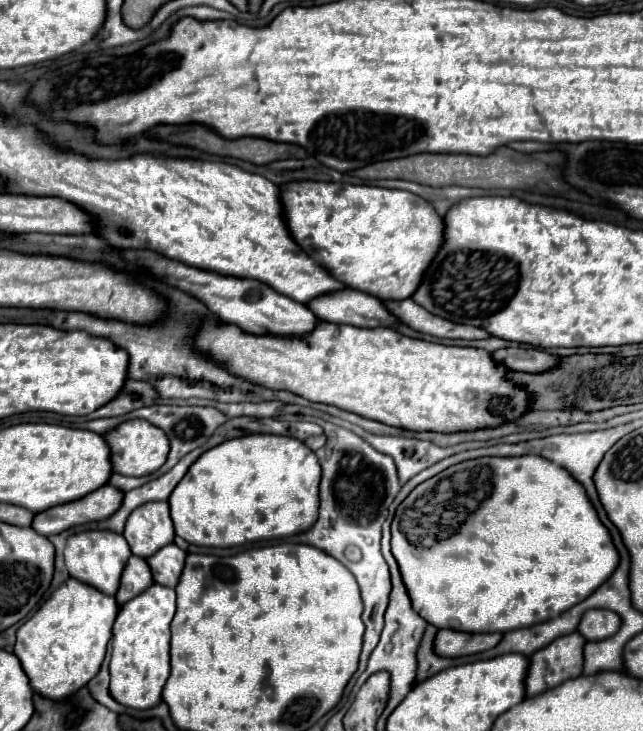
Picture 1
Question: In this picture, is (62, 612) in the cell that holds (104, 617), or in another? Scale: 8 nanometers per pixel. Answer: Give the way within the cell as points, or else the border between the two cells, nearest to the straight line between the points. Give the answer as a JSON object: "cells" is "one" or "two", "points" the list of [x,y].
{"cells":"one","points":[[92,611],[69,621]]}

